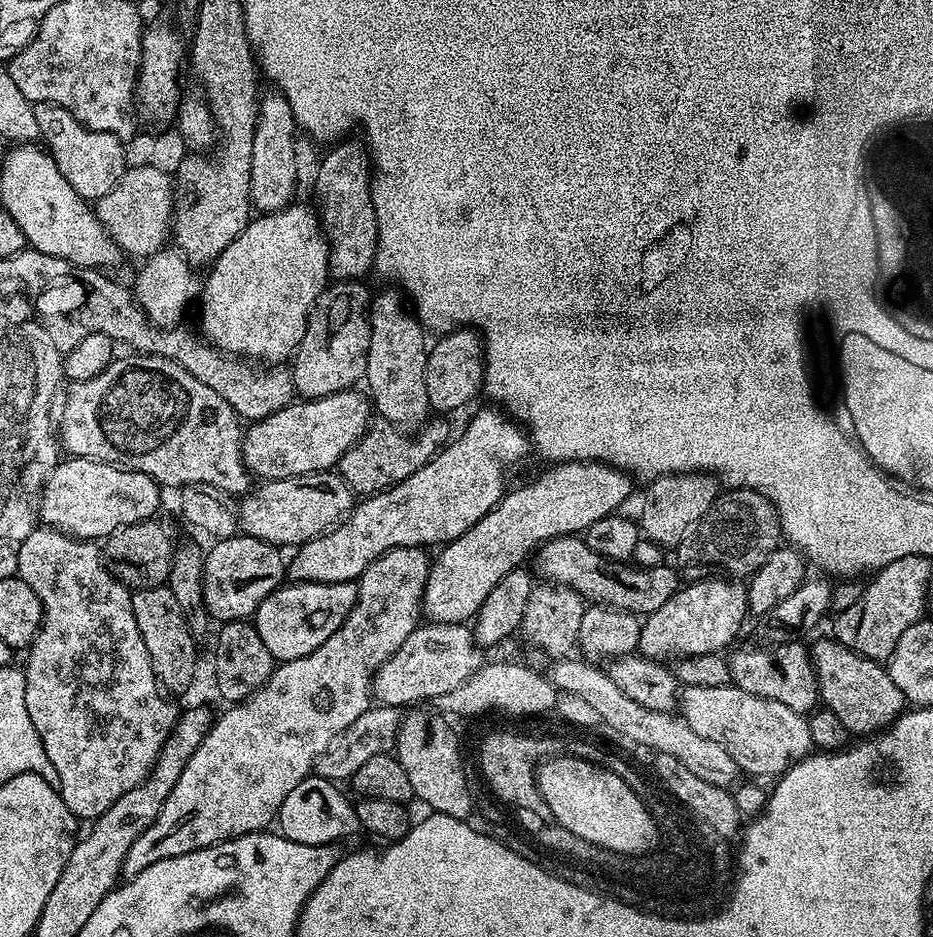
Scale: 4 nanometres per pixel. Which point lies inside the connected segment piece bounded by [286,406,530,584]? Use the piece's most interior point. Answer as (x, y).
(464, 480)

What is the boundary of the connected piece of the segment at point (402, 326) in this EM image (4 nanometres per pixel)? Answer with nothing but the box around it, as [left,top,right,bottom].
[364,286,430,432]

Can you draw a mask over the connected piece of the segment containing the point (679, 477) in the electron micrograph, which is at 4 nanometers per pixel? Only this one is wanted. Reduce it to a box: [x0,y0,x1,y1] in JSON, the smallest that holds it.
[638,472,719,550]

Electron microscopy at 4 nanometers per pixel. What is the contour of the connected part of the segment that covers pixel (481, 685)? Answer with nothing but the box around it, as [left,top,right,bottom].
[438,663,557,716]

